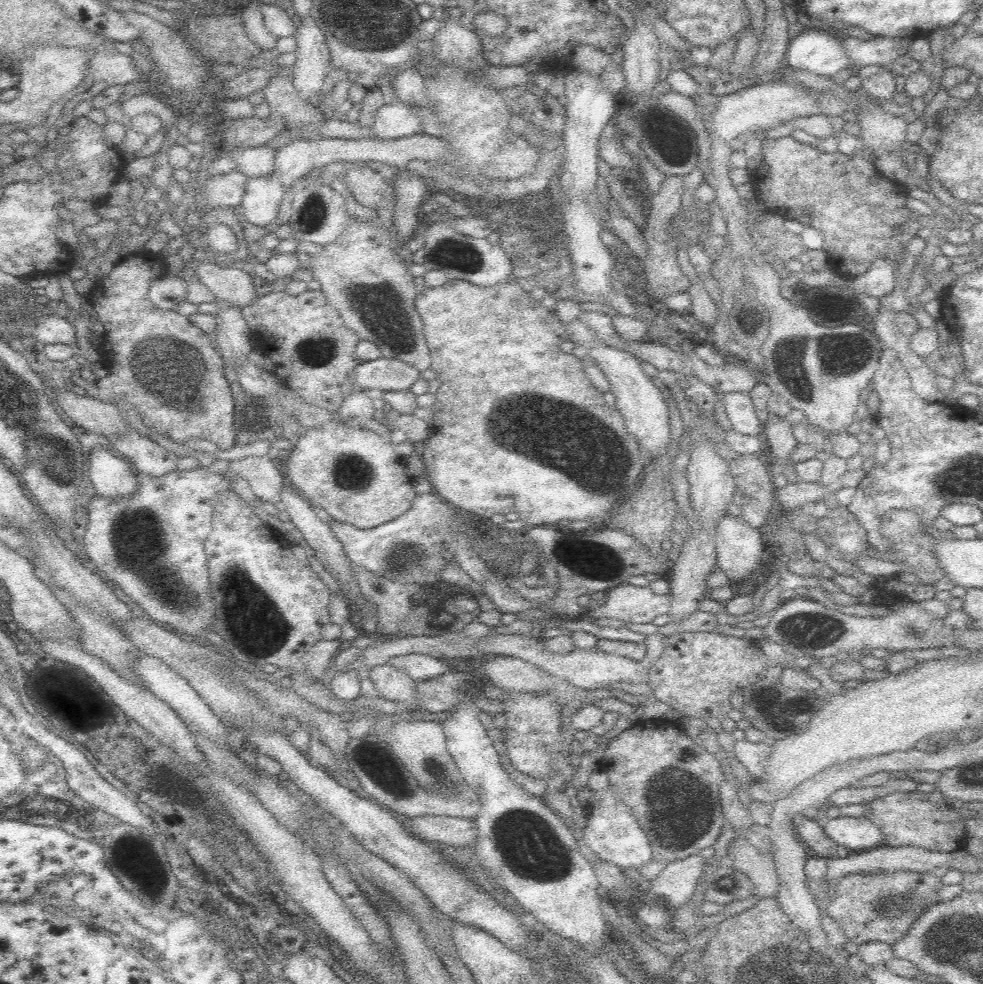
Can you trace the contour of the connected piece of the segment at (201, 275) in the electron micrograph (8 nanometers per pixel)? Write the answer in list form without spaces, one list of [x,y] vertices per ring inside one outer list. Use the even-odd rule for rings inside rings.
[[[212,258],[193,266],[197,281],[204,284],[216,300],[226,305],[242,309],[261,293],[256,288],[256,275],[241,268],[222,267]]]

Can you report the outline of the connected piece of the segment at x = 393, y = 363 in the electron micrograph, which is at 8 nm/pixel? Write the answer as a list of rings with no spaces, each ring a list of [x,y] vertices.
[[[382,356],[361,362],[351,374],[354,384],[368,391],[380,389],[384,392],[408,390],[420,378],[420,372],[415,366],[400,359]]]

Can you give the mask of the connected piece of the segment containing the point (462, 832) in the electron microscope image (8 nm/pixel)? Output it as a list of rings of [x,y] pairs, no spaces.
[[[419,816],[408,819],[411,831],[422,840],[448,844],[450,848],[472,845],[477,837],[475,819],[450,816]]]

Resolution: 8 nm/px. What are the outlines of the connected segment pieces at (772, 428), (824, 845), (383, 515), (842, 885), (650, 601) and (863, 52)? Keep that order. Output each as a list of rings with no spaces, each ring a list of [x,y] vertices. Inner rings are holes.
[[[770,415],[762,430],[769,445],[769,454],[773,458],[773,468],[779,469],[785,464],[792,464],[789,456],[799,444],[793,433],[794,423],[786,416]]]
[[[794,814],[792,824],[800,841],[809,849],[809,854],[824,858],[836,857],[836,844],[826,836],[825,830],[818,824],[817,815]]]
[[[346,422],[328,423],[322,428],[308,429],[305,435],[299,437],[296,446],[289,447],[289,450],[283,469],[285,486],[291,487],[308,504],[326,510],[334,521],[353,524],[362,530],[376,528],[379,524],[402,516],[417,495],[412,479],[406,476],[401,457],[395,452],[396,446],[374,429]]]
[[[882,870],[846,874],[837,882],[834,892],[827,881],[808,879],[807,885],[821,912],[830,915],[845,930],[847,942],[861,945],[878,941],[895,945],[938,900],[938,891],[944,886],[941,878],[932,872]]]
[[[630,583],[621,584],[607,591],[608,599],[604,605],[591,604],[585,614],[590,618],[618,619],[628,624],[652,624],[658,616],[666,615],[670,609],[669,594],[654,594],[649,587],[635,586]]]
[[[845,36],[843,43],[845,51],[849,54],[852,66],[866,66],[868,64],[884,65],[892,68],[896,58],[900,56],[902,46],[908,46],[912,40],[909,38],[890,38],[878,36],[864,38],[864,36]]]

